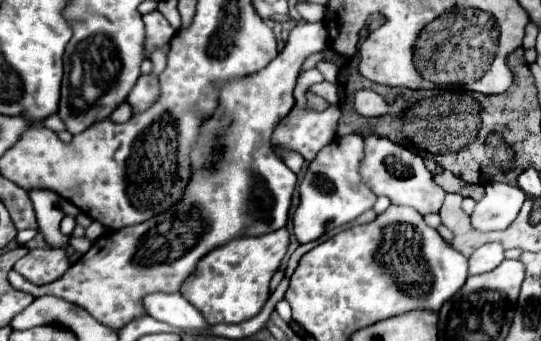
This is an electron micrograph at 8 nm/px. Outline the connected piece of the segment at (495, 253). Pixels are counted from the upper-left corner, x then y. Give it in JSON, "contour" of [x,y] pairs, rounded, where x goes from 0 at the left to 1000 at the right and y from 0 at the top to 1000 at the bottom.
{"contour":[[[921,710],[895,716],[865,757],[865,768],[869,768],[865,798],[869,804],[898,804],[898,798],[913,792],[917,780],[924,780],[928,762],[932,762],[932,733]]]}

